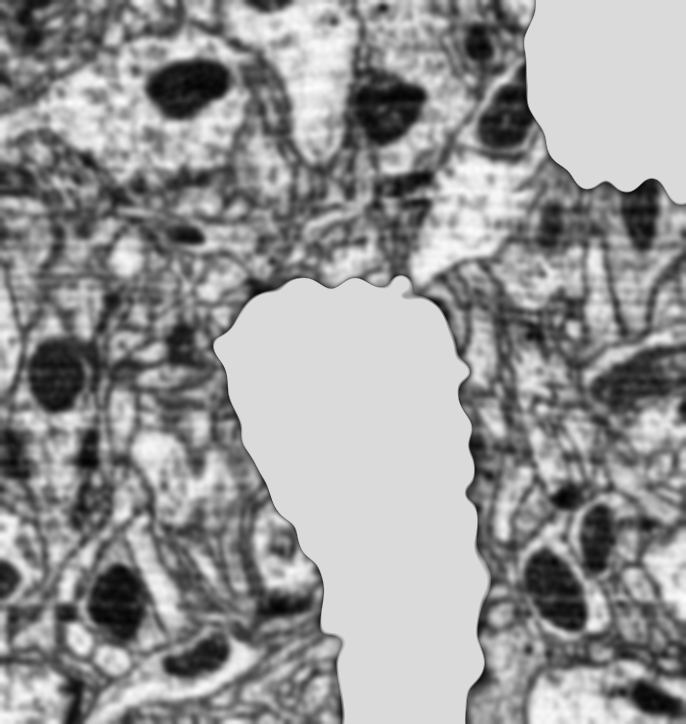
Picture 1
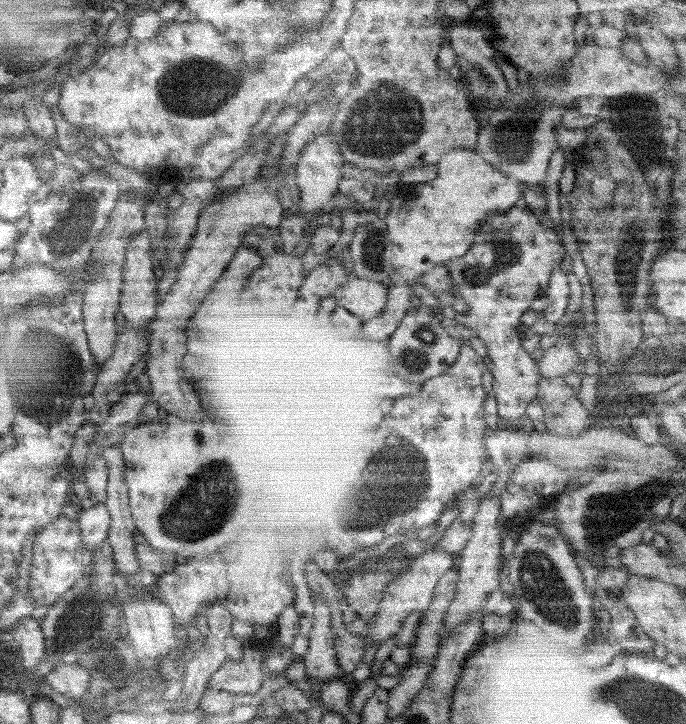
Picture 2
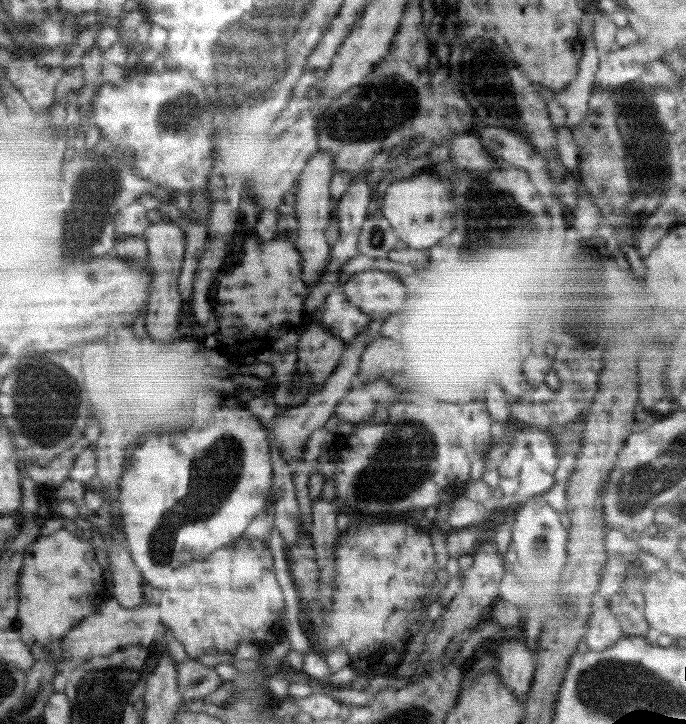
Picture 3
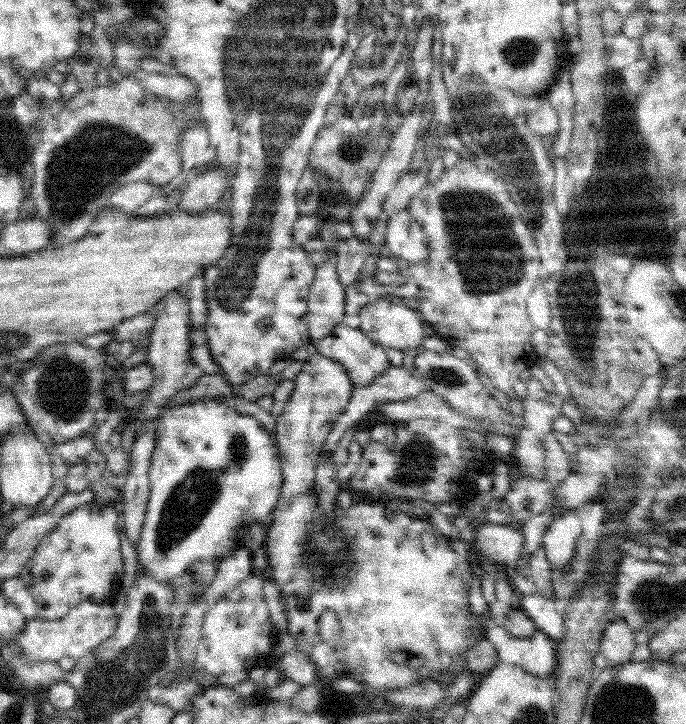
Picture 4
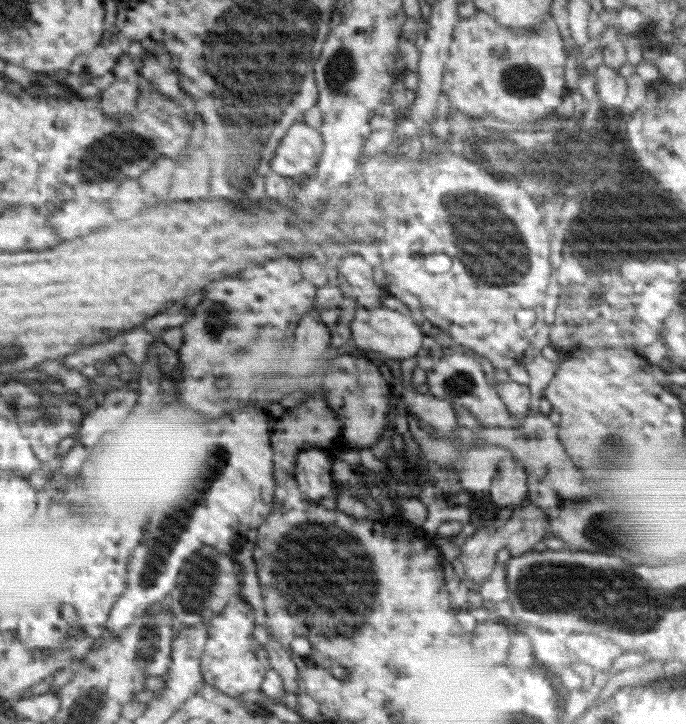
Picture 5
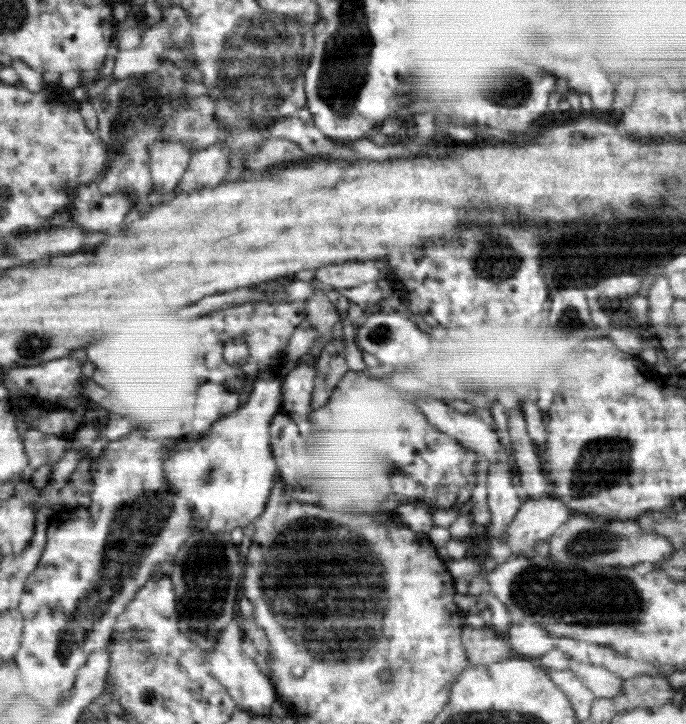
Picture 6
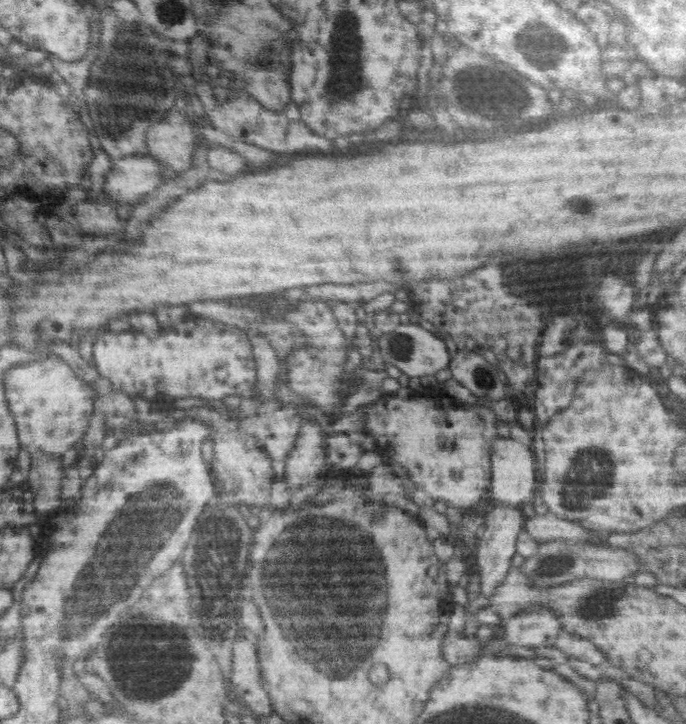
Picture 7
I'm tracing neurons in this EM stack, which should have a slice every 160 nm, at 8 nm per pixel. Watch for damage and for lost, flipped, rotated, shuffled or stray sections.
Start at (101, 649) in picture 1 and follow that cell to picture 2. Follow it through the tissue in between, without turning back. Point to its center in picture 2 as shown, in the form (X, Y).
(72, 681)

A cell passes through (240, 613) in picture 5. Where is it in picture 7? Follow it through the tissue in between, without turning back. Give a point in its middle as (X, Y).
(246, 672)

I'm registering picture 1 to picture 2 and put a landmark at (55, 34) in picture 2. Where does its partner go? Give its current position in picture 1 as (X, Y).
(28, 47)

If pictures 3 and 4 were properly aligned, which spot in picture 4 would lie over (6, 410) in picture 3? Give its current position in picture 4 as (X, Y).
(20, 384)

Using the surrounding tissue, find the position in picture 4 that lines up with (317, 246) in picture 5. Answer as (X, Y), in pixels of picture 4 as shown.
(335, 245)

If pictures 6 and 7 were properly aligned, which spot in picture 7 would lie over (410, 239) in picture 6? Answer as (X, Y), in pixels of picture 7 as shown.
(415, 248)

